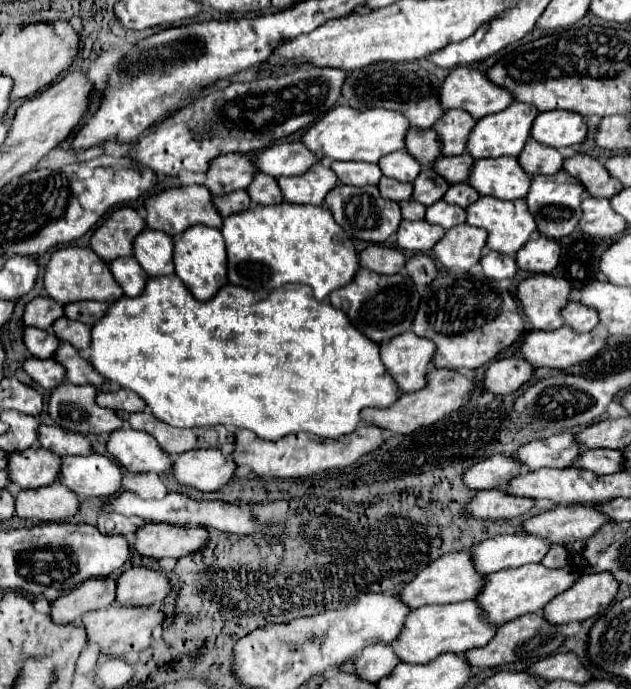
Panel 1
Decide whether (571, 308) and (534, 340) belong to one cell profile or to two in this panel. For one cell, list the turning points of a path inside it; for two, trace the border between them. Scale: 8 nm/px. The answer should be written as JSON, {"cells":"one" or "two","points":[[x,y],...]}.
{"cells":"two","points":[[563,324],[567,326],[567,328],[572,328],[574,330],[574,333],[587,333],[596,331]]}

